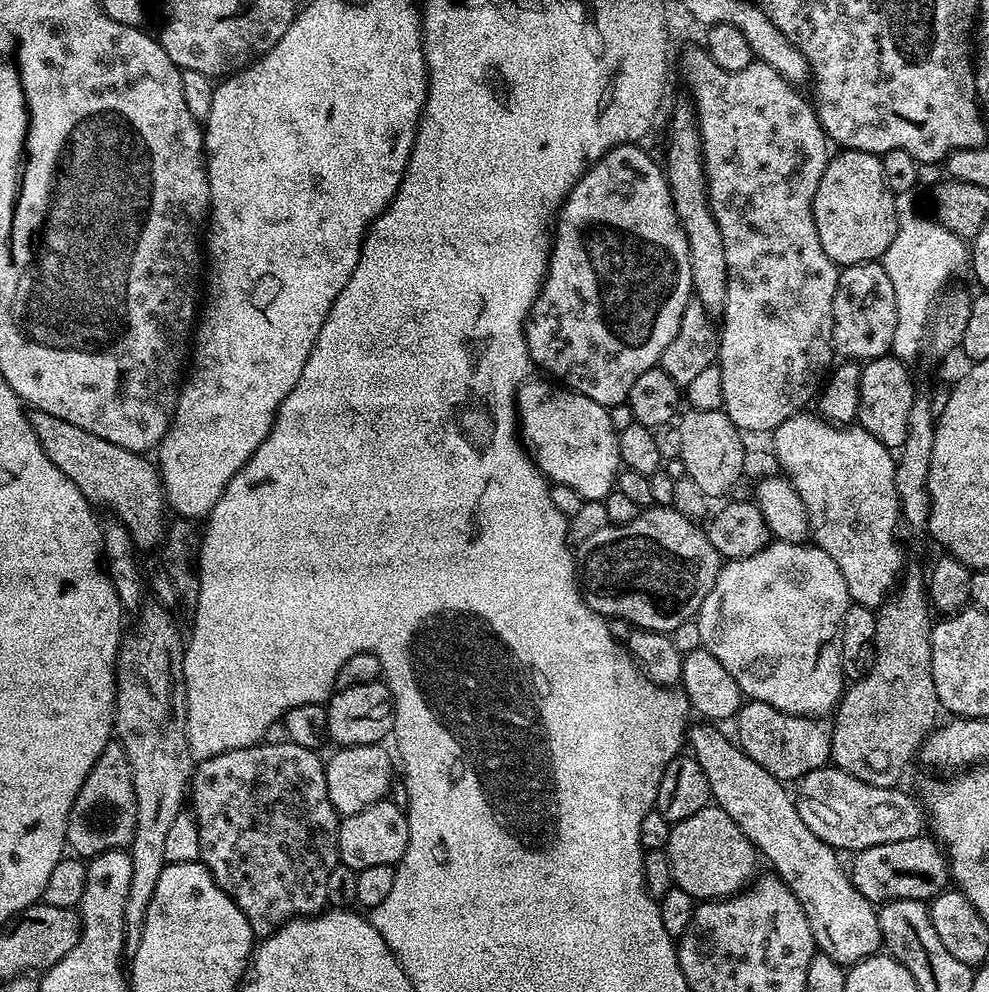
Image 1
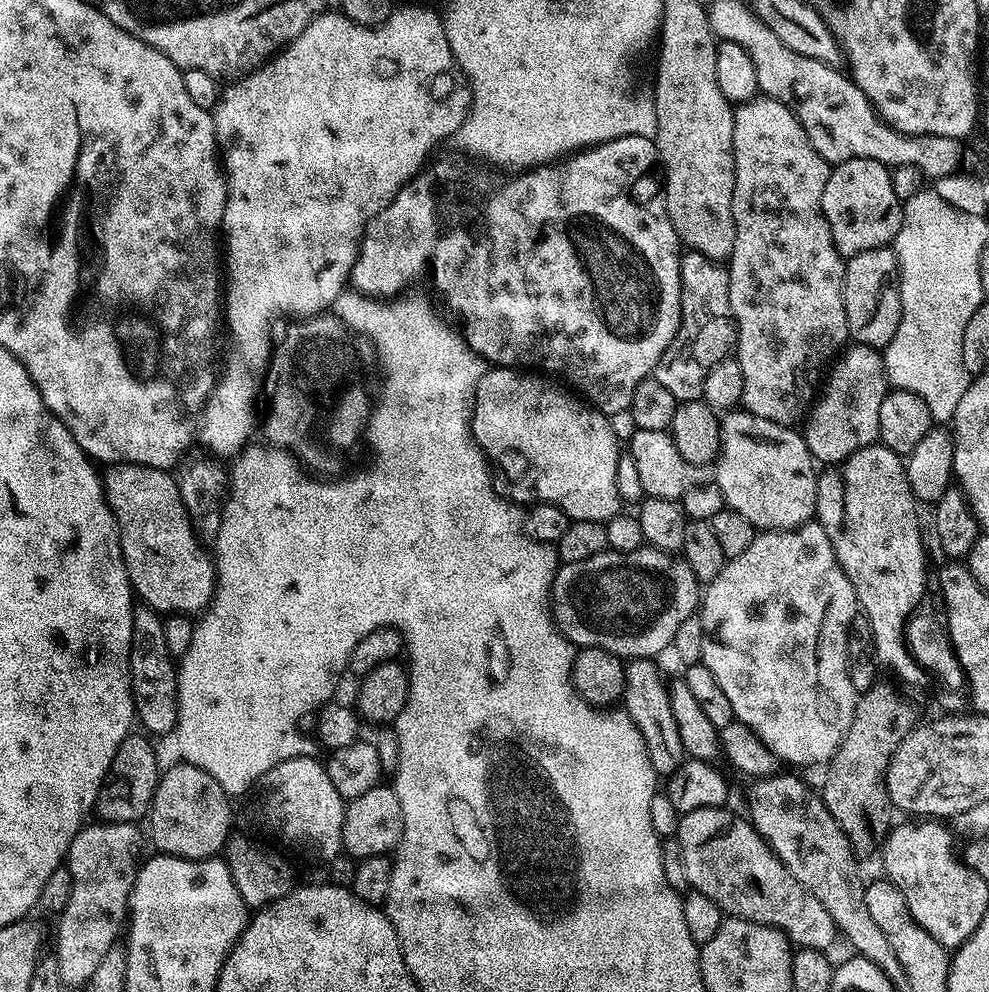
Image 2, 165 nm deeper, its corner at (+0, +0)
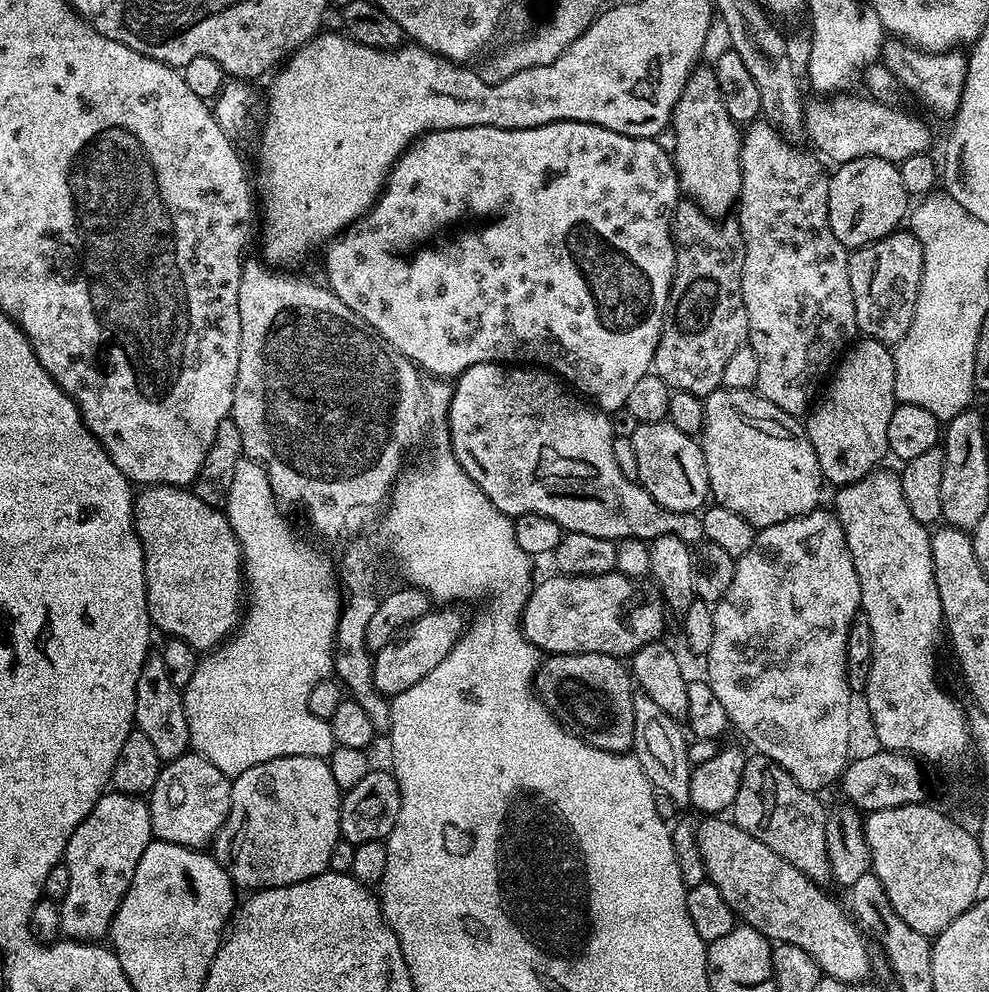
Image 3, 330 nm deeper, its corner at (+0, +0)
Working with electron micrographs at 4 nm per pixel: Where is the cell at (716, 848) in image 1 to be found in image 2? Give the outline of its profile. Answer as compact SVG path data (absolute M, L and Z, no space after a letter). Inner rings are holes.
M727 807L703 808L683 813L679 817L680 825L674 832L674 838L680 843L689 889L706 894L706 898L710 898L710 902L717 904L720 911L729 917L777 928L793 945L801 948L828 950L838 940L838 929L826 906L822 906L816 895L804 888L802 882L790 874L790 870L786 870L786 866L776 856L776 851L758 834L751 819L744 817L743 820L728 811Z

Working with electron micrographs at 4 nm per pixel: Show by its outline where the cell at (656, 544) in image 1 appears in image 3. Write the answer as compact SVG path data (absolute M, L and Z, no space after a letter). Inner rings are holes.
M607 572L601 576L566 576L552 574L549 580L535 585L522 613L525 638L544 654L565 652L593 652L617 658L631 658L642 646L657 643L664 632L666 608L659 599L648 601L637 581L621 572Z

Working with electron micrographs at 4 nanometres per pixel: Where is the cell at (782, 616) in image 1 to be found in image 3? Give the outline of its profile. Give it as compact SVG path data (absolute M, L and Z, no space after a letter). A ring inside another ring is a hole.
M817 510L808 512L804 516L795 516L781 524L775 524L769 528L757 531L754 538L754 546L746 550L736 560L736 569L730 588L725 596L714 604L712 617L714 618L714 642L710 642L710 650L706 657L708 673L706 679L718 697L718 702L726 709L729 725L737 728L761 756L770 758L780 768L784 768L792 775L794 782L802 786L808 792L819 793L820 788L832 784L841 779L842 773L850 763L848 756L848 743L852 740L852 699L854 693L848 685L846 674L846 638L852 625L852 619L861 611L860 607L860 583L858 582L858 570L854 570L854 558L850 554L850 546L846 546L846 534L838 522L838 518L831 512Z

